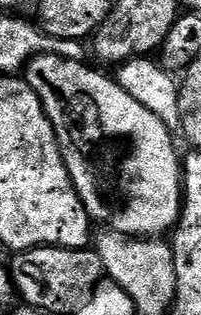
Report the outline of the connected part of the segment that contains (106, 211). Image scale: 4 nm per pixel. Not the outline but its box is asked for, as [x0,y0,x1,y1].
[23,54,183,240]

